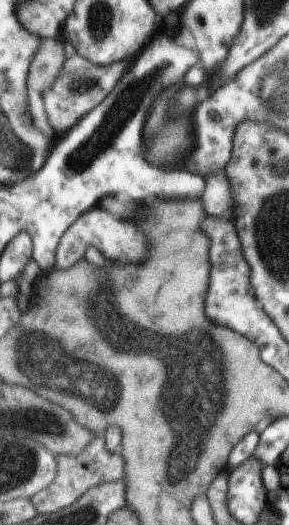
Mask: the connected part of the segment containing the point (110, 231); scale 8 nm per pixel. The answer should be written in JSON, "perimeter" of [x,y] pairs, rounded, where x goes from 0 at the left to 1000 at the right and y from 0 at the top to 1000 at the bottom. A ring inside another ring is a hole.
{"perimeter":[[[329,396],[329,400],[308,400],[301,408],[284,408],[273,423],[260,423],[208,453],[187,510],[197,514],[246,510],[253,503],[266,503],[273,495],[294,491],[308,469],[325,469],[336,476],[349,472],[356,488],[370,488],[377,495],[398,495],[398,499],[439,499],[439,495],[467,495],[467,491],[488,495],[488,488],[509,484],[502,480],[502,457],[460,427],[433,427],[433,423],[391,415],[377,404]],[[343,457],[349,457],[349,465],[343,465]]]}

